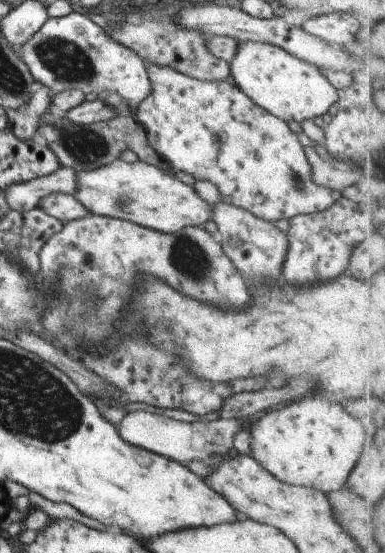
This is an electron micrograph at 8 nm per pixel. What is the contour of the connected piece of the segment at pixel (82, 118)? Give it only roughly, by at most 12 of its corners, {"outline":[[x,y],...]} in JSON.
{"outline":[[109,98],[82,102],[65,112],[76,125],[120,116]]}

